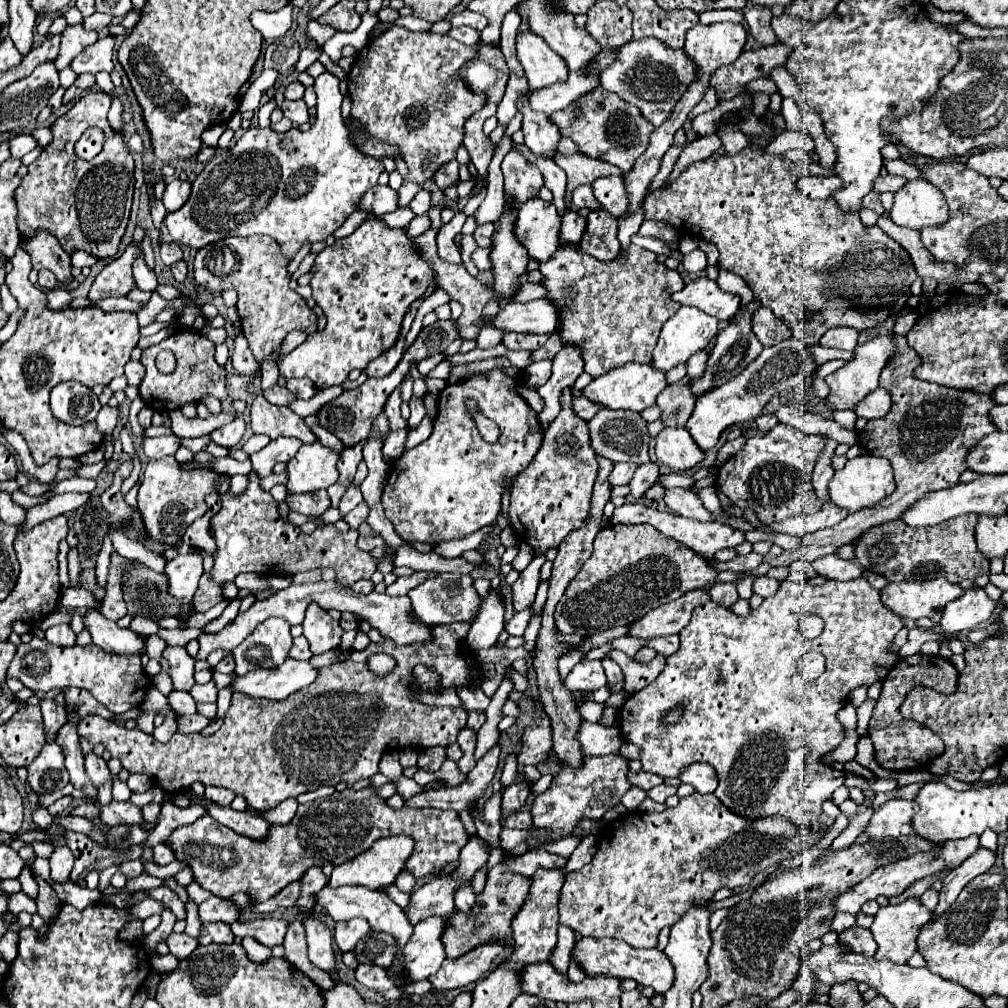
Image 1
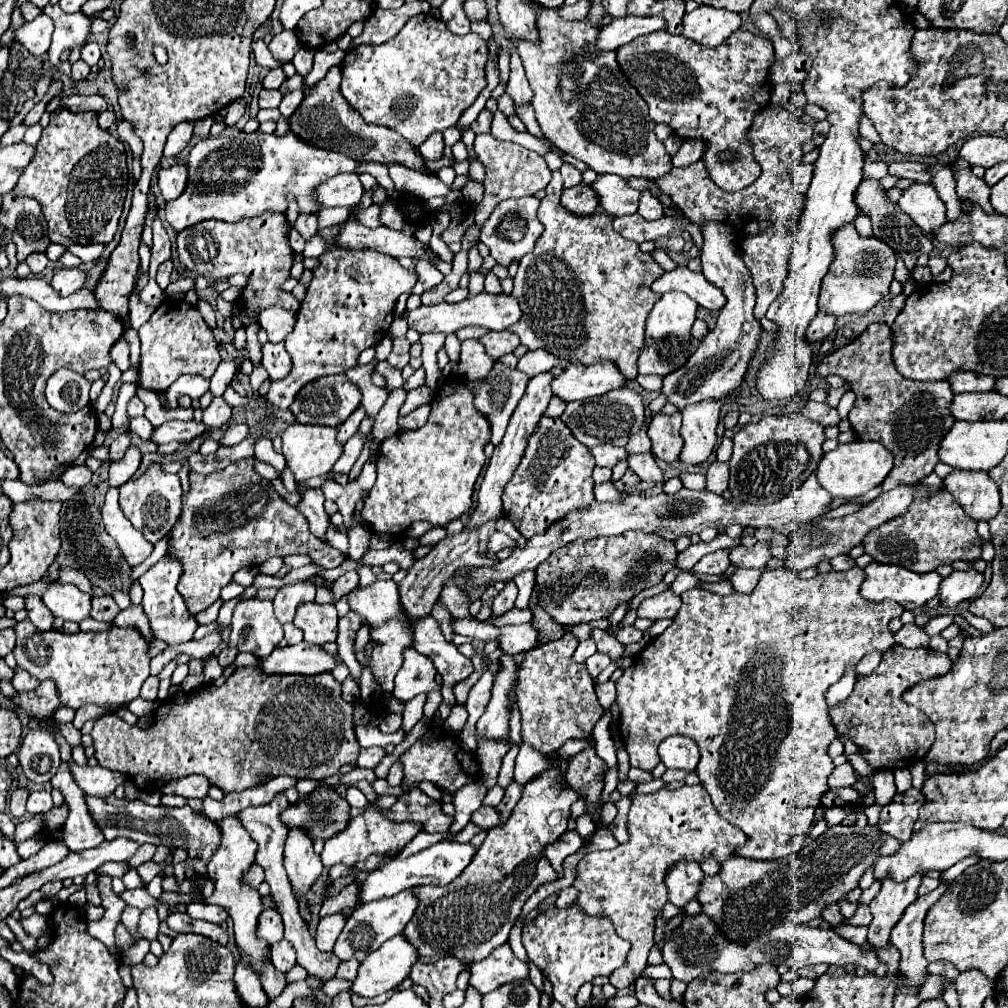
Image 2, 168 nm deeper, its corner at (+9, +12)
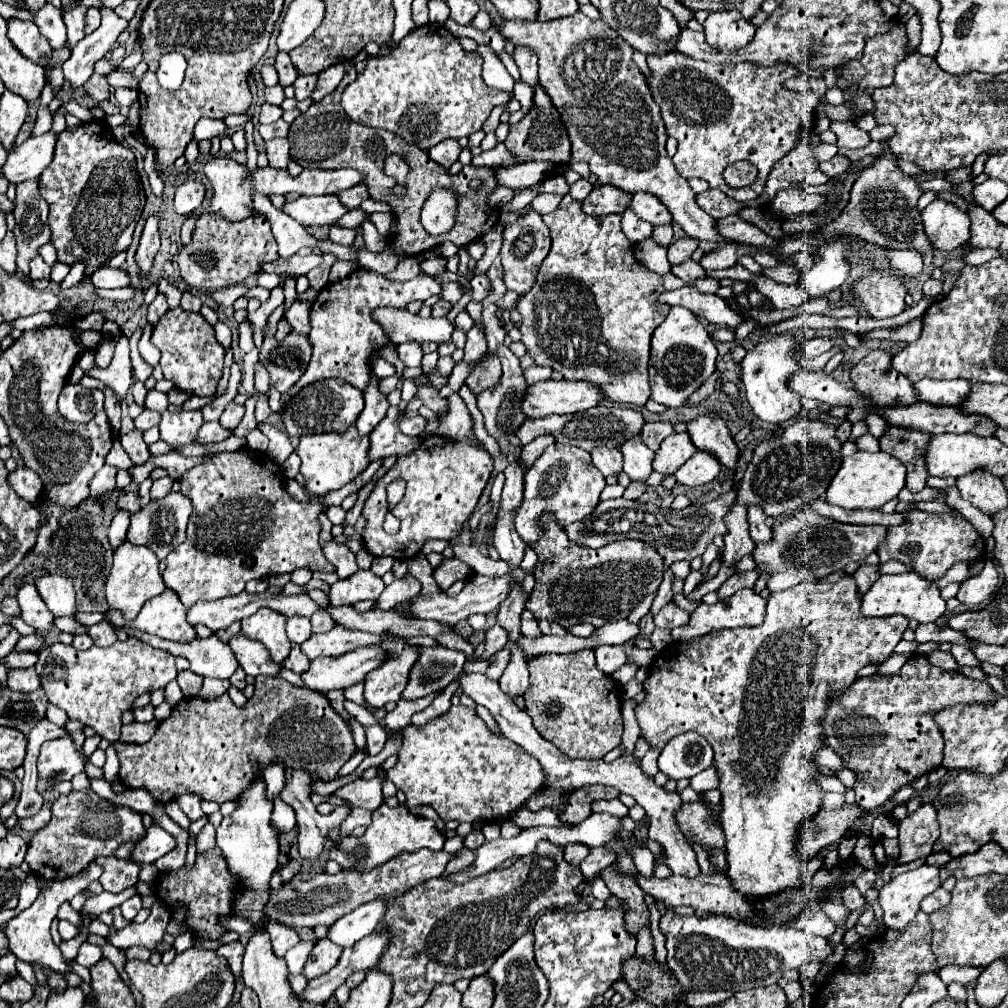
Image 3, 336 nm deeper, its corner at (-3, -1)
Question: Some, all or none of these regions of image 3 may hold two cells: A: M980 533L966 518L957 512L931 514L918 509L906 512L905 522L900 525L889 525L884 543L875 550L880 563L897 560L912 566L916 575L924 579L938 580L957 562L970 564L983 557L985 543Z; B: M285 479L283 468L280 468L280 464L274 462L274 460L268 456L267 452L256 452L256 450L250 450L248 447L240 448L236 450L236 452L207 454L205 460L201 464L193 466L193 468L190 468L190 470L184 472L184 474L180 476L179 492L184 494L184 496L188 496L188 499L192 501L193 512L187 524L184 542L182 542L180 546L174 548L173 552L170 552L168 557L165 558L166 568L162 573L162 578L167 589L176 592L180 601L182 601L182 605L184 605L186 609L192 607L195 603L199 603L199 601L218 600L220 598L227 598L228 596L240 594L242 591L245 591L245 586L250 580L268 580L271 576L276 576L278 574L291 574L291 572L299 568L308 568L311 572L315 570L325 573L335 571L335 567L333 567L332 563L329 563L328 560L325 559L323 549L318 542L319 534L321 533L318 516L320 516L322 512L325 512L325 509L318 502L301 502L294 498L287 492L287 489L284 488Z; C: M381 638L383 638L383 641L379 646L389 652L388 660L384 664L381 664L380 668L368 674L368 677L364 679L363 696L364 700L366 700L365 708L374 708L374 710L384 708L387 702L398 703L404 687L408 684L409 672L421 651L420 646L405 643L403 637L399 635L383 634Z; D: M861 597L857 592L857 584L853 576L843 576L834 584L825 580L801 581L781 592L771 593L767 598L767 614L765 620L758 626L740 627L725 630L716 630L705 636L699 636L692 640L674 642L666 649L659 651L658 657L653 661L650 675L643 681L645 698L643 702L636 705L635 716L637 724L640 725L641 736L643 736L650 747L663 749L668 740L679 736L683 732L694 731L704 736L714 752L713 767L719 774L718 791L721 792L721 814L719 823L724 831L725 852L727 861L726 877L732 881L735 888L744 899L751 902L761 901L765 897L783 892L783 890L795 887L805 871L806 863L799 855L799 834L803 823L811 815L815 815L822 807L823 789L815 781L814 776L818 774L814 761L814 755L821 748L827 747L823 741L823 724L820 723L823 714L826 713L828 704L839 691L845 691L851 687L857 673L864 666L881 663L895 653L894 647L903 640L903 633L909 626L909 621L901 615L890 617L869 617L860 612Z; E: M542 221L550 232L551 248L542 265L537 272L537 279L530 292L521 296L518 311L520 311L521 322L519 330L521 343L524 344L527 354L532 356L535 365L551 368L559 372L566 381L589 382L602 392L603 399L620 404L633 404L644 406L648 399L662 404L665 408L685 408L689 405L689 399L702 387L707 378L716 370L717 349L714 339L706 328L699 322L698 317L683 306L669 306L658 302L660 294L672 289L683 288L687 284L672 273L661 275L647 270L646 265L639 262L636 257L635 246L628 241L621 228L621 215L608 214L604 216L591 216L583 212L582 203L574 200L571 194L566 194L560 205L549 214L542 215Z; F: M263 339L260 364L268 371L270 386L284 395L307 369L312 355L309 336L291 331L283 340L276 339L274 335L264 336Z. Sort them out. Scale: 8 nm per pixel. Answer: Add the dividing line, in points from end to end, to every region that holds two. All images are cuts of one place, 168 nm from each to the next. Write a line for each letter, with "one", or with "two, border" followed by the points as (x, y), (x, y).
A: one
B: one
C: one
D: one
E: two, border (671, 306), (650, 337), (647, 361), (650, 398)
F: one

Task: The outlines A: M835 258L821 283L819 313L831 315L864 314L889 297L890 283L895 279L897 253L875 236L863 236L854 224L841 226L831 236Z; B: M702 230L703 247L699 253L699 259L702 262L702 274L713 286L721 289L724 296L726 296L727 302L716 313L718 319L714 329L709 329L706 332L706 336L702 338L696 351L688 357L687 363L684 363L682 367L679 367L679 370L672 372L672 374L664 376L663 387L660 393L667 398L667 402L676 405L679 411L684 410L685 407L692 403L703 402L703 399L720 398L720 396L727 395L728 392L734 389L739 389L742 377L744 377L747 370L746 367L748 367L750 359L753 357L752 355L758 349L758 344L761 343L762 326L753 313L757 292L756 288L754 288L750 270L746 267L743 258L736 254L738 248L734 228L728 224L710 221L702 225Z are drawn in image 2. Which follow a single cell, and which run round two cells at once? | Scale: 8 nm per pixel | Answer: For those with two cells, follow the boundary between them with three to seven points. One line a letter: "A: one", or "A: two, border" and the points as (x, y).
A: one
B: one

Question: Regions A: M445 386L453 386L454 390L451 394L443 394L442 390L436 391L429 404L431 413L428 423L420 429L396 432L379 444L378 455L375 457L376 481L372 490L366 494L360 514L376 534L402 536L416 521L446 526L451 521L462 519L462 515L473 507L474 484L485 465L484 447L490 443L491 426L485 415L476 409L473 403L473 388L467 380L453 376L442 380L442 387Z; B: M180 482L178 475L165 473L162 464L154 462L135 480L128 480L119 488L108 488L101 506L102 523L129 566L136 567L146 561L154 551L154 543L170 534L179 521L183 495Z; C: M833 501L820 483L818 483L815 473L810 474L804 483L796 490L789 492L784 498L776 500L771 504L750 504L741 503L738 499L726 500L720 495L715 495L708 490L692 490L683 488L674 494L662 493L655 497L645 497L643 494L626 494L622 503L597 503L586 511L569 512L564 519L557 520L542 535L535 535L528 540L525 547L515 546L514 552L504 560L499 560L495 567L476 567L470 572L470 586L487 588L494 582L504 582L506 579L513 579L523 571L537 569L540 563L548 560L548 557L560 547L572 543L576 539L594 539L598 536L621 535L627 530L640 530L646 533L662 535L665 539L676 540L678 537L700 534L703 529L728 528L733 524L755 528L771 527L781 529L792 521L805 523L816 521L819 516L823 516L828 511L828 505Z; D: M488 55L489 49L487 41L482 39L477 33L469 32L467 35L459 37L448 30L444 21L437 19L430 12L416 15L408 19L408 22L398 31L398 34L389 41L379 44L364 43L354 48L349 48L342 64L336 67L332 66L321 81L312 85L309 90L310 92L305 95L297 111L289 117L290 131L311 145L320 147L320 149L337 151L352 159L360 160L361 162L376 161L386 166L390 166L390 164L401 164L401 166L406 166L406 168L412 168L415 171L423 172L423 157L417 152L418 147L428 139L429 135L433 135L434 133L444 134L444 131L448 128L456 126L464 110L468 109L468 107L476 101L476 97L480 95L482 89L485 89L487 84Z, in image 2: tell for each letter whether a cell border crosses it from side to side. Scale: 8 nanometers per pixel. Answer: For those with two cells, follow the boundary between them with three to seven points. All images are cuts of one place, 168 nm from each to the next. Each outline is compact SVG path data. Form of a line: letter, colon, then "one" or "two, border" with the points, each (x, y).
A: one
B: two, border (119, 488), (118, 502), (120, 510), (140, 533), (153, 544)
C: one
D: two, border (339, 65), (339, 90), (343, 97), (368, 122), (392, 128), (416, 149)

